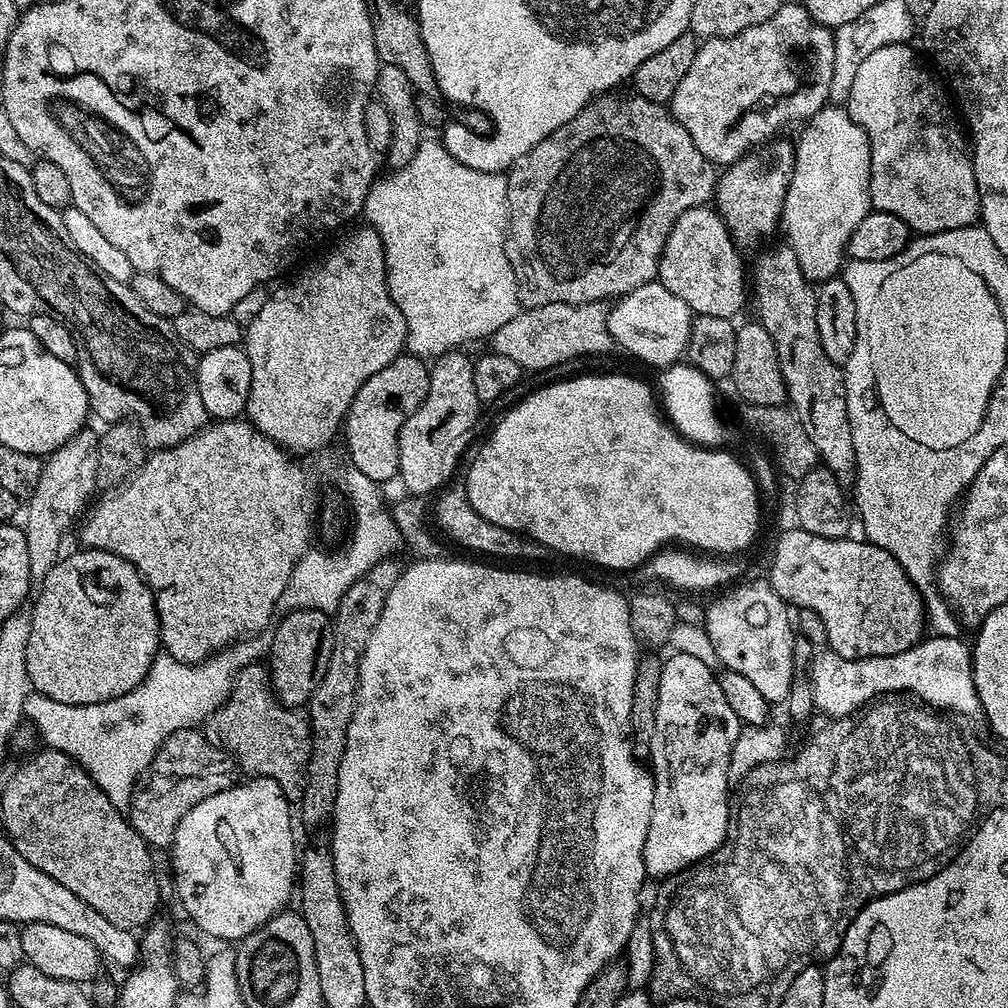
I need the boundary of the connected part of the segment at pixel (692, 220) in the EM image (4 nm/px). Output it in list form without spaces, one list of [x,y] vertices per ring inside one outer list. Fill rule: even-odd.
[[[701,206],[688,208],[674,222],[670,234],[664,243],[664,249],[660,255],[660,271],[658,283],[666,286],[670,294],[682,298],[686,306],[696,316],[726,316],[736,318],[744,299],[749,299],[750,292],[744,289],[744,260],[741,249],[733,242],[732,236],[728,233],[728,227],[724,225],[724,219],[713,207]]]

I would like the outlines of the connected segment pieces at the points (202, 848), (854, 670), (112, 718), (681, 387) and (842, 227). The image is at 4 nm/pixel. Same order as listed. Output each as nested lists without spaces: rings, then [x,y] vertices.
[[[258,777],[256,779],[249,779],[247,782],[248,784],[243,784],[243,782],[237,783],[235,786],[231,788],[227,788],[224,792],[219,792],[218,794],[214,794],[213,796],[207,796],[204,800],[199,800],[193,808],[187,809],[184,815],[180,817],[179,820],[175,821],[174,824],[174,831],[170,837],[170,843],[172,843],[172,876],[176,879],[176,896],[180,899],[180,904],[182,907],[188,911],[188,916],[190,919],[193,920],[194,923],[197,924],[198,927],[201,928],[202,931],[205,932],[208,936],[217,936],[218,939],[224,940],[220,942],[232,942],[228,940],[233,940],[233,942],[239,942],[244,939],[245,936],[250,935],[251,932],[254,930],[258,930],[263,924],[267,922],[272,916],[275,916],[277,912],[281,911],[285,907],[284,904],[287,902],[288,899],[293,899],[294,896],[294,877],[297,875],[298,872],[298,848],[296,852],[296,836],[292,833],[292,816],[294,820],[294,812],[290,809],[290,801],[283,796],[282,790],[279,789],[278,783],[271,781],[270,778]]]
[[[932,634],[898,654],[861,660],[847,660],[831,650],[817,651],[808,671],[813,692],[812,707],[817,713],[825,712],[828,718],[848,718],[853,715],[851,712],[859,713],[872,702],[867,700],[875,696],[884,696],[887,692],[909,692],[929,709],[943,710],[960,718],[979,717],[982,709],[974,686],[972,654],[969,645],[962,641],[955,636]]]
[[[229,646],[199,664],[183,664],[172,656],[160,654],[142,683],[118,698],[97,704],[67,704],[29,691],[24,699],[24,716],[47,747],[66,753],[87,770],[114,807],[128,810],[140,771],[151,765],[166,738],[180,728],[199,725],[219,708],[228,699],[241,667],[236,646]]]
[[[687,362],[667,365],[658,378],[658,394],[665,417],[685,439],[701,447],[718,448],[726,438],[724,424],[718,414],[715,385],[708,376]]]
[[[825,105],[803,128],[796,142],[795,172],[787,188],[781,223],[804,276],[813,282],[823,282],[839,273],[850,234],[872,210],[869,196],[872,149],[868,133],[841,105]]]

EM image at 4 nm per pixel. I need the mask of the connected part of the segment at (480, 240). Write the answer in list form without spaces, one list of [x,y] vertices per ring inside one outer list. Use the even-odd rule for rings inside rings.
[[[428,138],[421,139],[414,158],[410,158],[410,162],[406,162],[406,166],[397,168],[388,175],[392,176],[381,175],[373,180],[372,188],[364,203],[362,216],[363,219],[368,219],[365,221],[382,238],[386,270],[388,271],[388,293],[394,298],[398,310],[402,310],[402,318],[406,318],[406,326],[408,327],[407,351],[411,355],[421,358],[435,358],[446,352],[459,349],[464,346],[467,340],[480,340],[483,336],[484,339],[491,338],[498,329],[506,326],[506,322],[510,322],[510,318],[514,318],[522,310],[518,302],[514,270],[506,258],[506,250],[504,249],[504,231],[508,228],[507,175],[504,172],[483,172],[482,170],[472,170],[470,166],[462,166],[462,162],[458,162],[444,149],[444,145],[439,139],[428,140]]]

